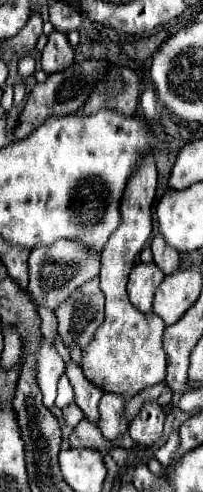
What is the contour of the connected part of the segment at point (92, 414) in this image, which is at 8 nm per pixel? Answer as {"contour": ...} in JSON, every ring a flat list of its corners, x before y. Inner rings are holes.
{"contour":[[70,361,66,365,66,377,70,379,72,387,74,387,74,393,76,393,76,403,78,407,84,411,86,419,98,423,98,403,103,395,103,391,96,389,94,385,90,385,90,381,84,377,82,373,82,367,76,365,74,361]]}

